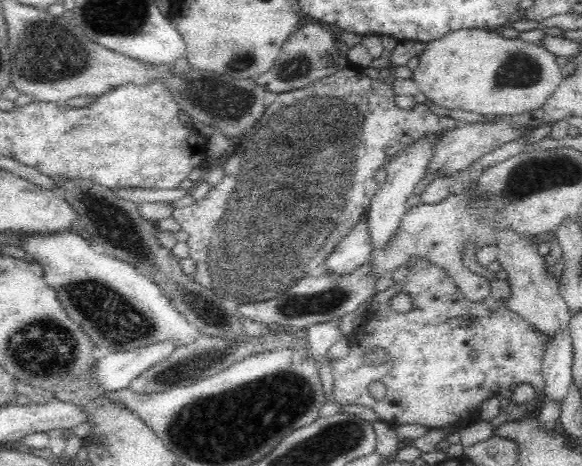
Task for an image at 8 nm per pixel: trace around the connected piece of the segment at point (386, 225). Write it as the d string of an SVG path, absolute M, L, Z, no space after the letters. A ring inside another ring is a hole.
M430 134L422 141L416 141L414 145L410 145L406 149L406 153L400 153L398 157L394 157L392 161L386 163L384 171L388 173L386 182L382 184L378 192L371 199L371 203L366 211L368 226L368 242L372 249L382 248L396 233L400 226L403 214L406 212L406 199L413 195L413 189L417 183L423 179L427 169L427 163L431 159L431 150L438 142L436 134Z

